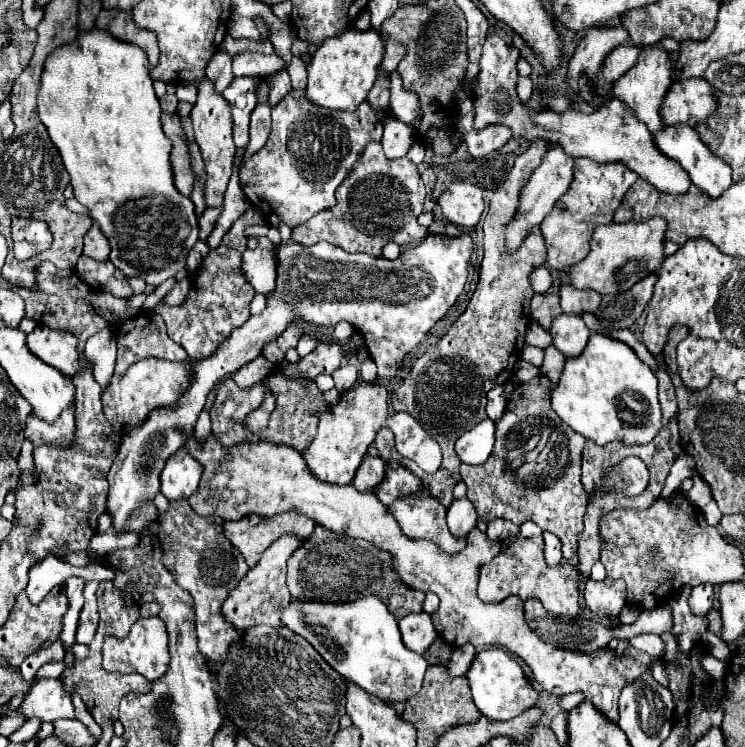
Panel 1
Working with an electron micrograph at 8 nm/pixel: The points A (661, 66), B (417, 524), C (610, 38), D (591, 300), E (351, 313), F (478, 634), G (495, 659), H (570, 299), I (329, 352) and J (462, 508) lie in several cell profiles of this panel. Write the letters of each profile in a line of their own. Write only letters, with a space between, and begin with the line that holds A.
A
B
C
D H
E
F
G
I
J

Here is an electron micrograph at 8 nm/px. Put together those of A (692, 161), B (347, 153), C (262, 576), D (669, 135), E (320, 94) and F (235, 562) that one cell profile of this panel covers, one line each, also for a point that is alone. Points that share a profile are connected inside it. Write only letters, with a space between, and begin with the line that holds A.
A D
B
C
E
F

